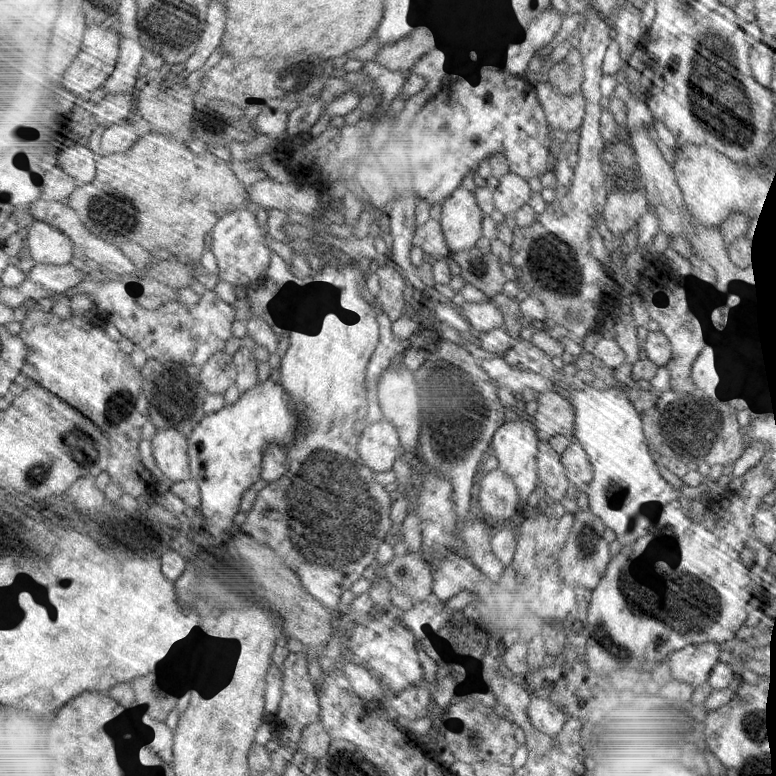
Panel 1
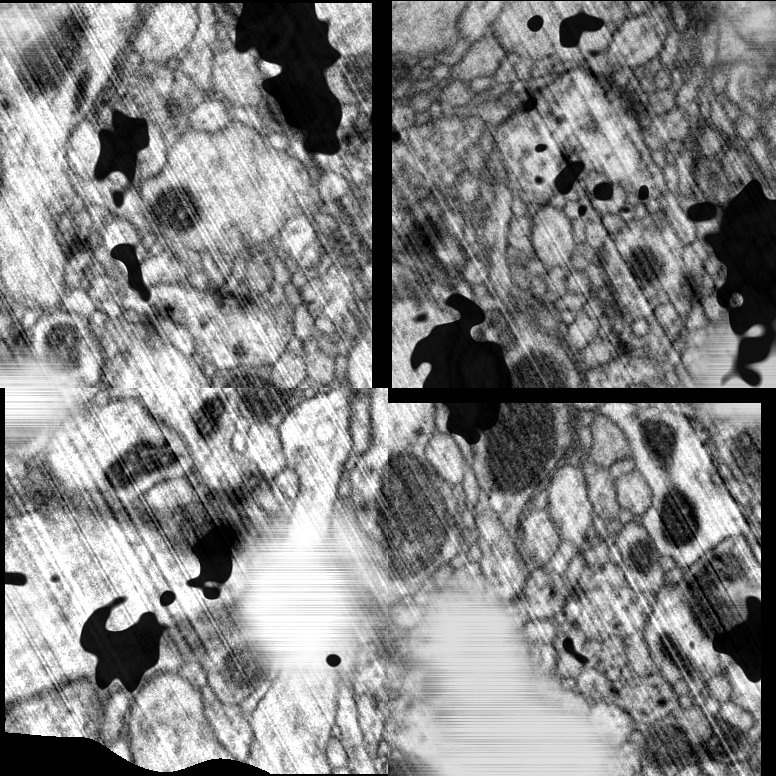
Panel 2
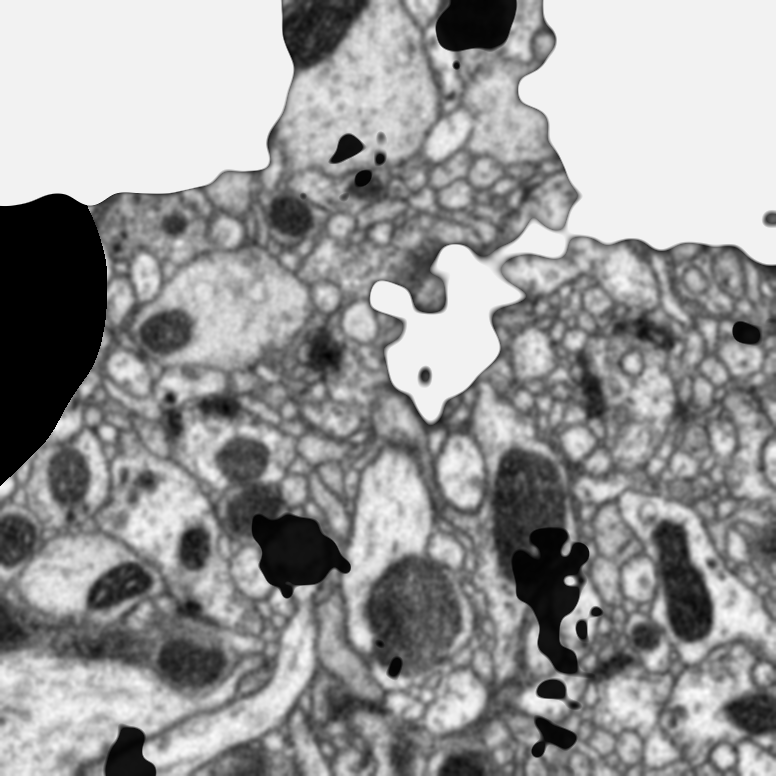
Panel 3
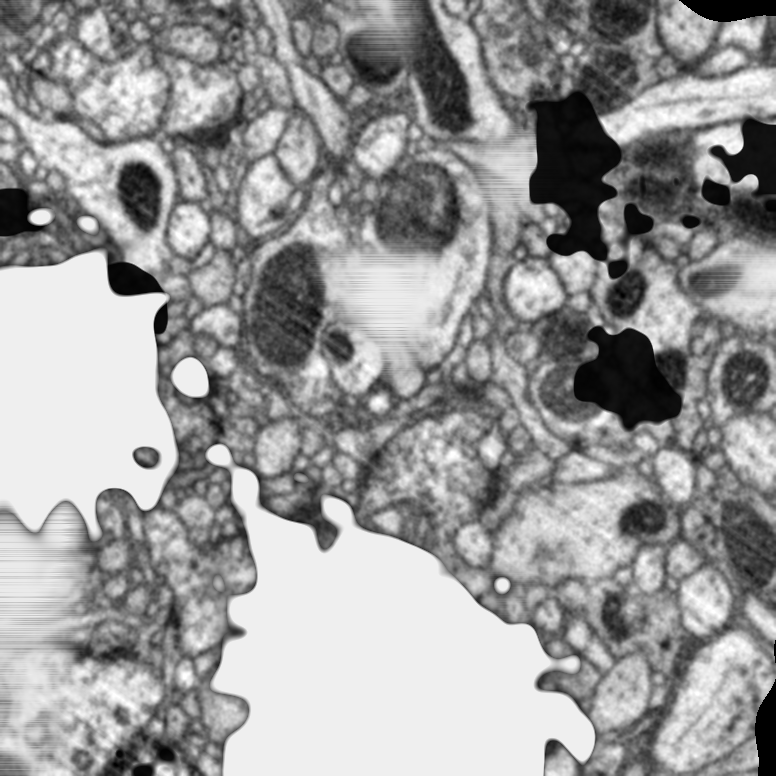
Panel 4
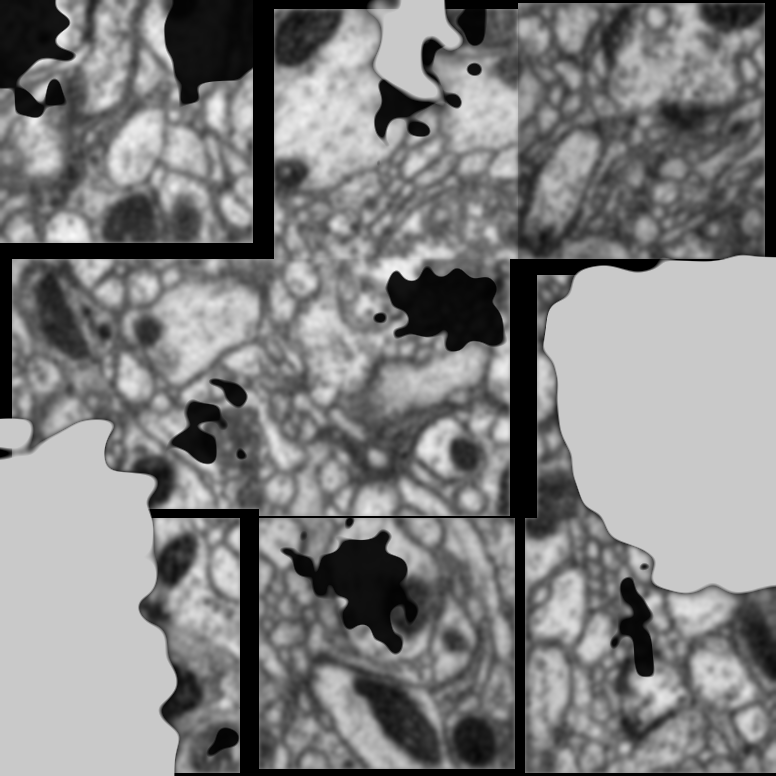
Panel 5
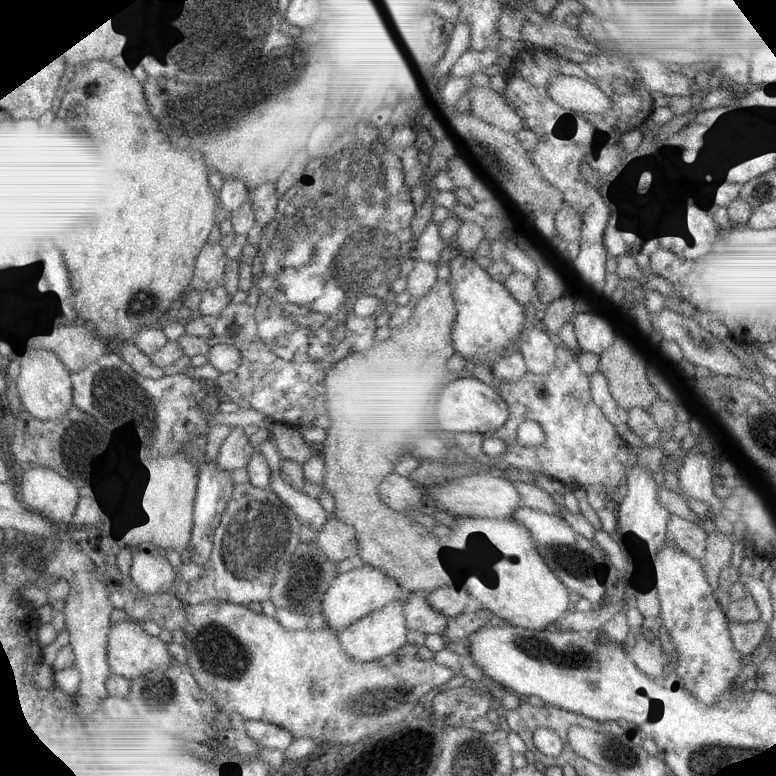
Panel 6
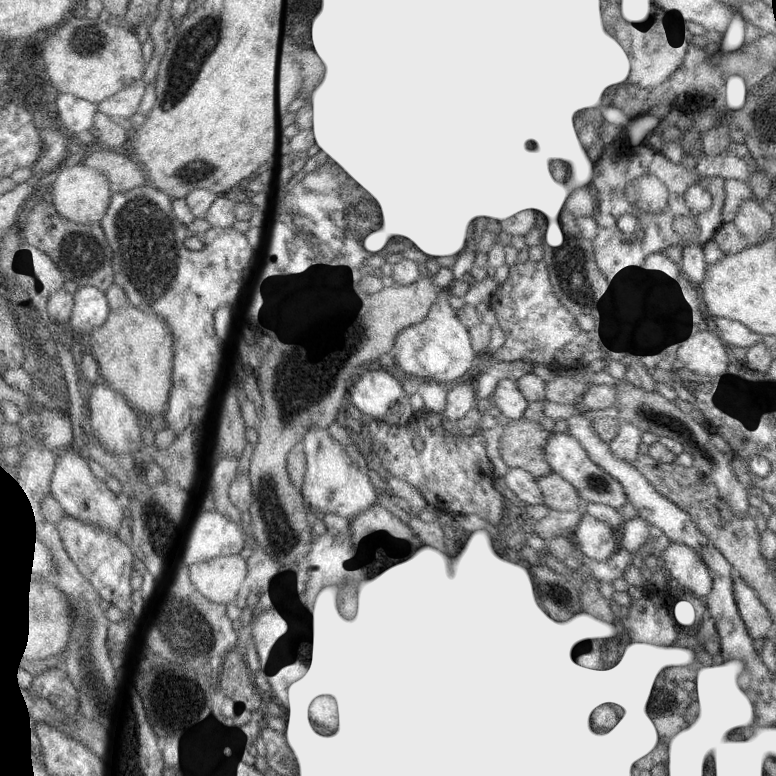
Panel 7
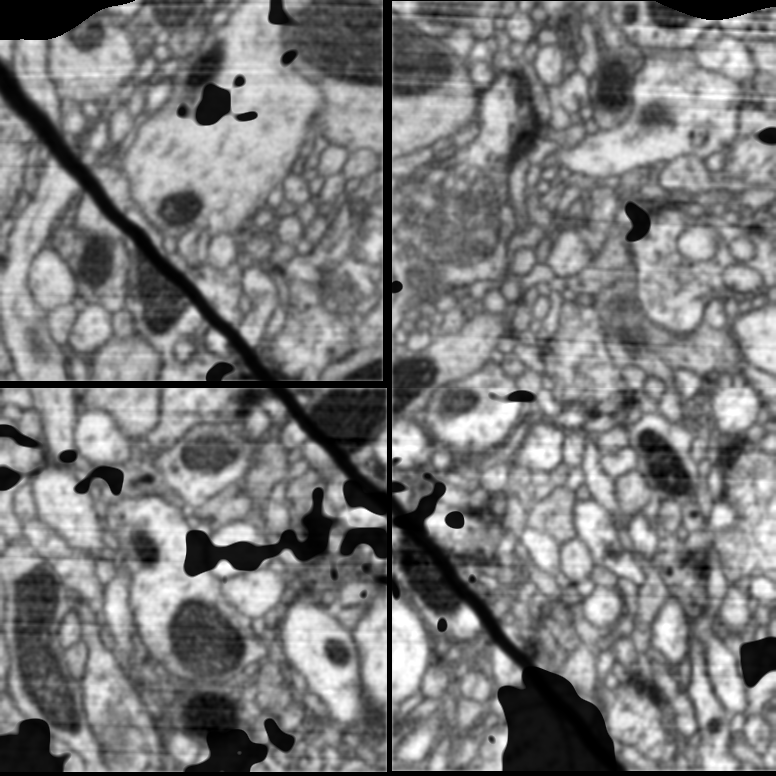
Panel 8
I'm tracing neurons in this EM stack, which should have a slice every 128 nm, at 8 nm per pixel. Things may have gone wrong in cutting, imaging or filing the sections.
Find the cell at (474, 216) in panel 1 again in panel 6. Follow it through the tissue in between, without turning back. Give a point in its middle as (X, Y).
(490, 322)

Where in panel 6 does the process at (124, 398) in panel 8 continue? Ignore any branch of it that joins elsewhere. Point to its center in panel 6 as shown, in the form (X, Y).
(159, 503)

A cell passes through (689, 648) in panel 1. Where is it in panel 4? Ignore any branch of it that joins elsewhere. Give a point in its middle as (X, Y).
(95, 33)

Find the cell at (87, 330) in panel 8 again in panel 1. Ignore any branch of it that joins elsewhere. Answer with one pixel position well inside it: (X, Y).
(79, 161)

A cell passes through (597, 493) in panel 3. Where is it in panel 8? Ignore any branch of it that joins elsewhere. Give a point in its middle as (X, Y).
(543, 448)

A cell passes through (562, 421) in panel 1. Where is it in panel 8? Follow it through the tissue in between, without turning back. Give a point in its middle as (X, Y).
(553, 515)

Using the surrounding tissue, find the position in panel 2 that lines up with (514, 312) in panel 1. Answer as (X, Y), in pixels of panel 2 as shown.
(610, 317)

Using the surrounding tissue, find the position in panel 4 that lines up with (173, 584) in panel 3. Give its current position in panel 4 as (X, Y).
(649, 275)

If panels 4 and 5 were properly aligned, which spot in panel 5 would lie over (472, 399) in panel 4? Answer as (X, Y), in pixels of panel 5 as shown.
(328, 424)

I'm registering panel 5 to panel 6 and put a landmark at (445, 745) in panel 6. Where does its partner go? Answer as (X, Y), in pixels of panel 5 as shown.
(210, 718)

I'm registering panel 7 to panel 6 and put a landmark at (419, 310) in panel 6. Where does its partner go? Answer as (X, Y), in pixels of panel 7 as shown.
(391, 296)

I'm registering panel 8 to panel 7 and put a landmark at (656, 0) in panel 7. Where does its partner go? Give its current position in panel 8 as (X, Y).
(714, 68)

